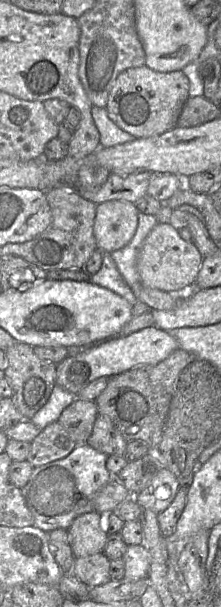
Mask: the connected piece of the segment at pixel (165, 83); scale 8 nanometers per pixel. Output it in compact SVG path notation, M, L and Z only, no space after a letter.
M146 65L128 68L116 78L108 95L109 118L135 138L160 135L176 126L181 109L189 97L189 79L181 70L158 72Z

